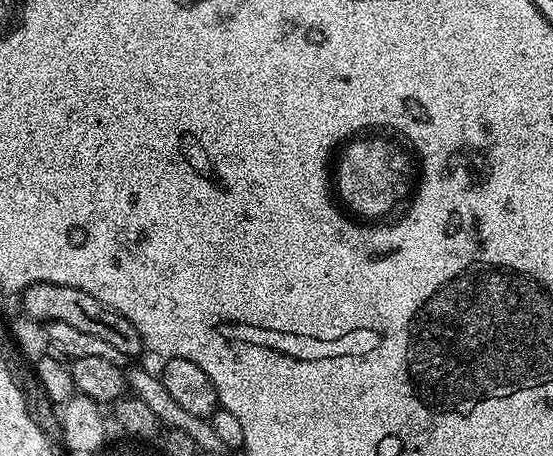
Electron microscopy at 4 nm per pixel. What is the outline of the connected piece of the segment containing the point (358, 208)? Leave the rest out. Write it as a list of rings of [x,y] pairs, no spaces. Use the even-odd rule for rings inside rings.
[[[364,142],[348,150],[342,162],[342,170],[332,182],[332,189],[337,199],[349,211],[356,214],[369,214],[369,216],[396,214],[398,196],[420,195],[422,184],[412,180],[410,176],[414,174],[406,162],[406,156],[400,150],[388,144],[382,144],[382,142]]]

